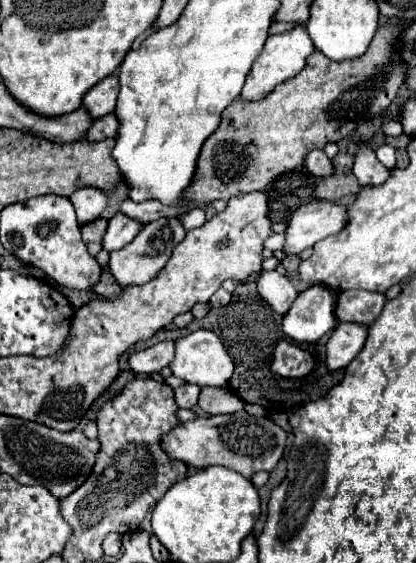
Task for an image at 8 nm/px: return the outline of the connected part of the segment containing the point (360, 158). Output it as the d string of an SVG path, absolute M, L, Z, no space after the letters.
M361 146L361 150L355 156L355 166L353 166L353 174L359 180L359 186L379 186L387 180L389 170L377 160L375 152Z

